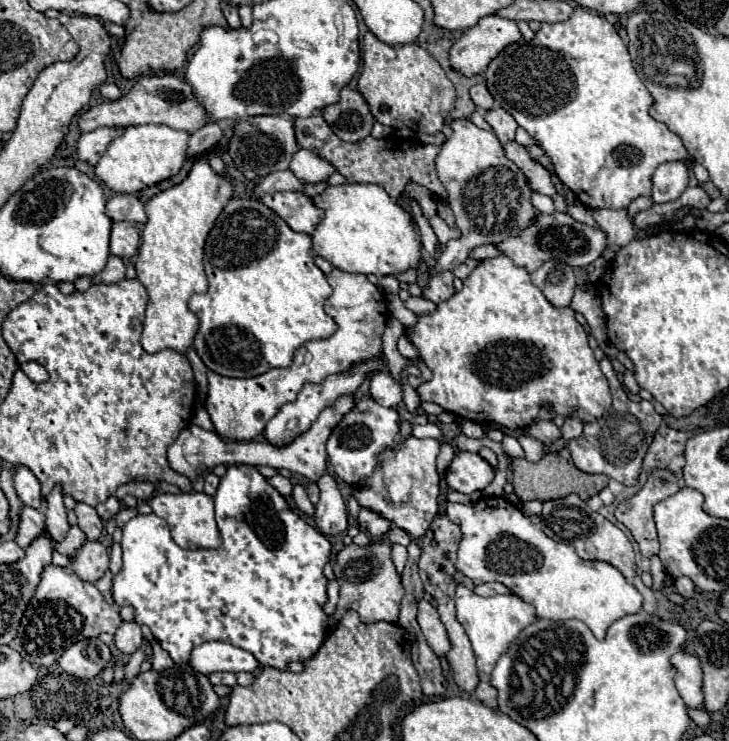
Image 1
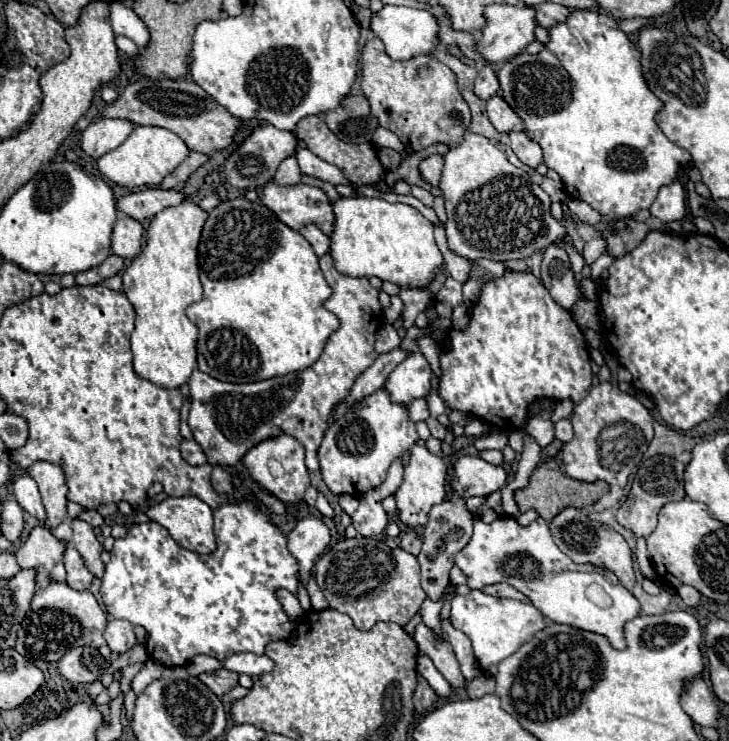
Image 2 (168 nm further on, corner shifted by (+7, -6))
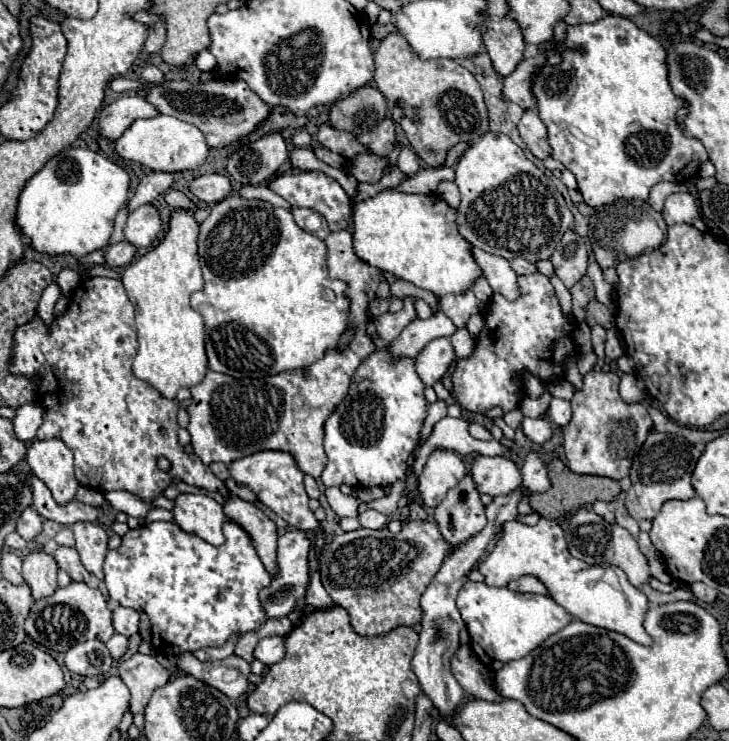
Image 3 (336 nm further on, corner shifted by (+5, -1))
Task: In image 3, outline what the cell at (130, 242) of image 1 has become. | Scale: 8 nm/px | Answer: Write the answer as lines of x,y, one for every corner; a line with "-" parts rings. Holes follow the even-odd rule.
143,204
129,214
125,226
125,240
137,248
151,246
163,230
163,222
159,210
153,204

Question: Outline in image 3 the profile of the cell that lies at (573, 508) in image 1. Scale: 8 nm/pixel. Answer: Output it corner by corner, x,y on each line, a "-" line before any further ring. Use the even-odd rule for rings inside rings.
581,508
569,518
569,524
565,528
565,538
569,544
569,550
575,558
591,564
591,566
619,566
629,582
637,588
641,588
645,582
649,582
649,564
647,558
641,554
637,540
619,524
609,524
601,516
597,516
593,510

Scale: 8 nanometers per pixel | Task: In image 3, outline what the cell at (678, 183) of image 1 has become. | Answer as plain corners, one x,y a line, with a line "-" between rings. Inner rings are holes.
671,194
663,206
663,218
667,226
673,224
693,224
699,218
699,206
691,194

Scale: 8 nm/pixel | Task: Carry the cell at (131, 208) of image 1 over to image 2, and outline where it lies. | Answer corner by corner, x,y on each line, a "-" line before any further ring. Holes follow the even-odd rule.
139,189
137,193
129,193
129,195
123,195
119,199
117,201
117,211
131,217
131,219
135,219
135,221
145,223
153,215
157,215
163,209
167,209
171,205
177,205
181,201
183,201
183,197
173,189
169,189
169,191

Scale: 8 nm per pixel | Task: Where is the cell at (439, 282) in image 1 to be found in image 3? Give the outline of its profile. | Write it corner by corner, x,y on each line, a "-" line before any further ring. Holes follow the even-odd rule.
471,290
463,292
463,294
449,294
443,296
443,306
441,310
459,326
463,328
469,320
471,314
475,312
483,312
483,302
475,298
475,294

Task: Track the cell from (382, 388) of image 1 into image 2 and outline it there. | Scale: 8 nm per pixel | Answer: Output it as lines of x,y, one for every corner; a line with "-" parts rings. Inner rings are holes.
421,353
409,355
383,385
383,391
391,395
393,403
411,403
417,397
423,397
431,387
431,367

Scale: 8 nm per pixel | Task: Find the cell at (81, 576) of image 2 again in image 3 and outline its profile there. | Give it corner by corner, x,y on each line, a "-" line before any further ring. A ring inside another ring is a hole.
57,548
57,550
53,552
53,558
55,558
57,566
59,566
61,570
65,570
75,582
85,582
85,584
89,584
89,582
93,580
93,576
91,576
91,574
85,570
85,566
81,564
79,554
77,554
75,548

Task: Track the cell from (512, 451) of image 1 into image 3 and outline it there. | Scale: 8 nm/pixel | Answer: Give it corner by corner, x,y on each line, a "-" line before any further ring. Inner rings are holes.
545,416
543,420
523,418
521,426
523,426
523,432
525,432
525,436
527,436
529,440
537,442
537,444
543,444
543,442
547,442
547,440
553,436
553,430
555,430
553,422
551,422
547,416

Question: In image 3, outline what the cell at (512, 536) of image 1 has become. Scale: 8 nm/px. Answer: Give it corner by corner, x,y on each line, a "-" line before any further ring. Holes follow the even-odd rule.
539,518
535,526
527,526
519,520
507,522
503,526
503,536
495,544
493,552
479,564
479,572
485,576
485,584
497,588
503,588
513,578
521,578
525,574
537,576
549,588
551,598
581,622
625,634
643,646
653,644
651,636
643,628
643,618
649,604
647,596
633,586
633,598
627,600
621,590
603,580
605,570
601,566
589,566
573,558
569,554
565,534
555,520

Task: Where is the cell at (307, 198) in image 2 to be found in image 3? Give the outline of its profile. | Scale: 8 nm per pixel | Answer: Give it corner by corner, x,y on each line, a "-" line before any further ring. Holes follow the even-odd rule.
311,170
311,172
287,172
287,174
279,174
269,182
269,188
279,194
281,198
285,198
293,208
311,208
315,212
319,212
329,228
335,230
345,230
349,228
349,210
351,210
351,200
345,194
345,190
339,186
337,180
333,180
331,176

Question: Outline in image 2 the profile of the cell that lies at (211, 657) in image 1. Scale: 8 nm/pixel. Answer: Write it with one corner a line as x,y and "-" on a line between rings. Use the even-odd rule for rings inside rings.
235,653
235,655
229,655
227,659
223,659
221,663
223,663
223,669
227,669
227,671
245,673
251,677
269,673
275,667
275,663
267,655
253,655
253,653

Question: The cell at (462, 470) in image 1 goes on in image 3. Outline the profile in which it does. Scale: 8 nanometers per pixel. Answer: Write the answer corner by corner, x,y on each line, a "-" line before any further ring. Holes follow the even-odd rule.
477,456
471,474
477,490
489,496
505,496
521,486
521,470
507,456

